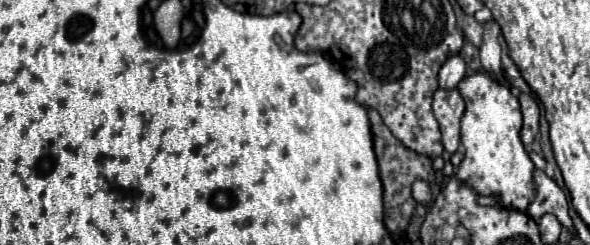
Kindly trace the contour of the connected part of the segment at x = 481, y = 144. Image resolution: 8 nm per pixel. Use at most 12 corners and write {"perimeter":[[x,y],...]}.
{"perimeter":[[464,76],[456,176],[526,212],[534,164],[508,84]]}

